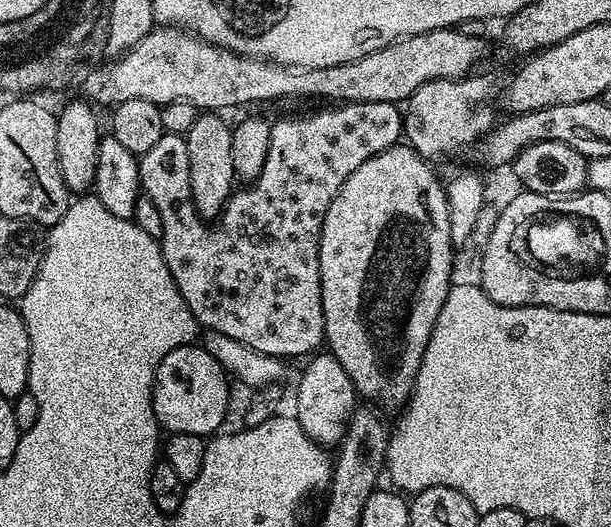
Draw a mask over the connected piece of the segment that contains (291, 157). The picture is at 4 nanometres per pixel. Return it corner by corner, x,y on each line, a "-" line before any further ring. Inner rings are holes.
344,102
332,105
331,108
332,110
315,110
312,114
301,115
300,118
285,118
279,123
276,121
271,128
271,147
269,148
269,156
265,160
265,168
261,170
261,176
255,178
254,182
234,191
233,204
229,204
223,209
214,225
208,224
199,215
193,202
189,188
189,148
184,135
164,132
161,140
157,140
157,144
153,144
153,148
149,148
149,152
138,155
139,184
142,193
149,200
153,200
153,204
159,209
165,227
165,232
158,239
159,246
163,250
165,264
168,265
169,272
172,273
172,278
198,325
204,331
222,332
230,339
239,340
250,348
255,348
257,352
271,354
280,360
299,358
302,354
314,355
325,342
325,312
323,311
321,296
319,245
321,244
321,230
325,224
325,212
329,212
329,204
333,204
333,196
337,196
341,184
345,184
345,180
349,180
349,176
353,176
353,172
357,172
357,168
361,168
361,164
365,164
365,160
369,160
396,145
405,134
403,128
404,111
394,102

